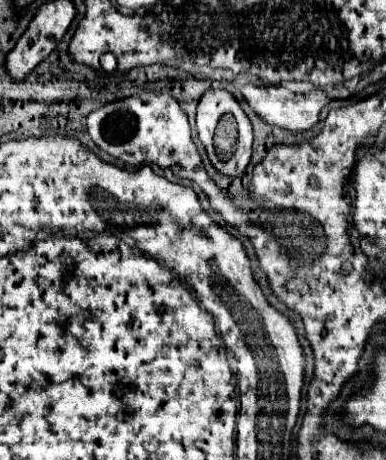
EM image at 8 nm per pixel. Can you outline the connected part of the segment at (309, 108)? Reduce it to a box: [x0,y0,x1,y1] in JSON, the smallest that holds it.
[239,79,319,131]

